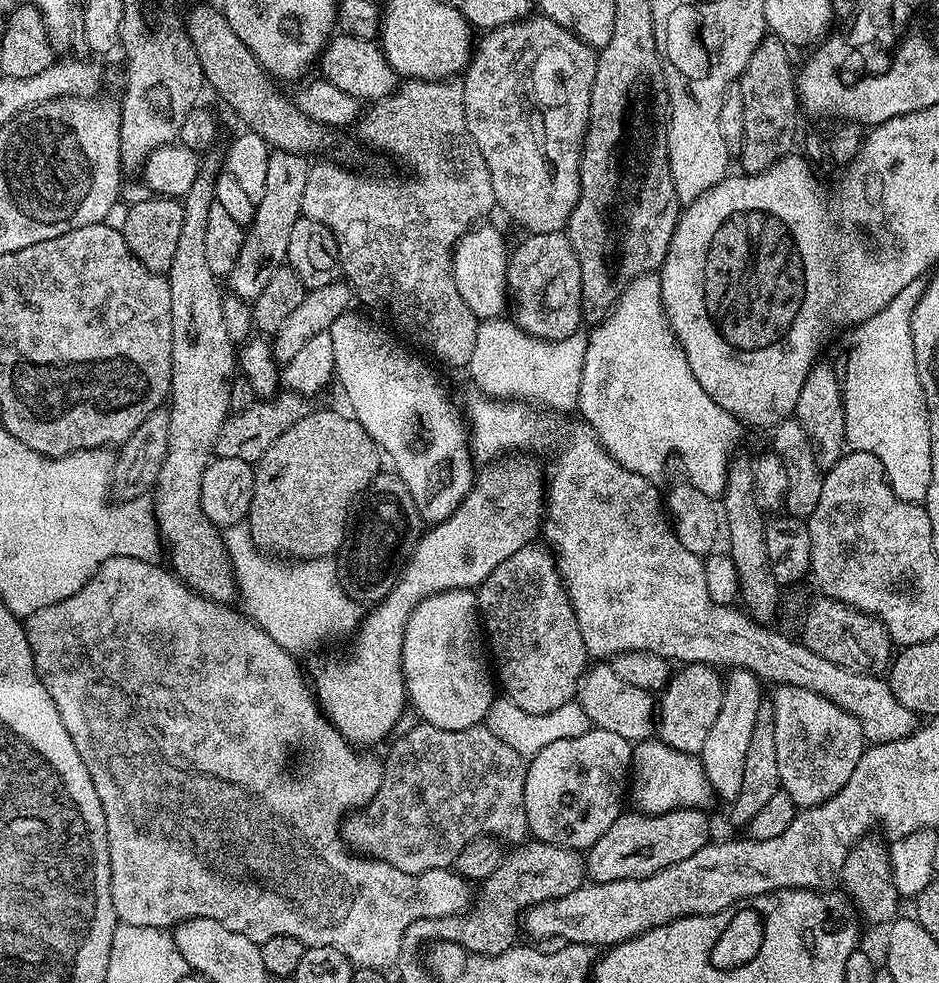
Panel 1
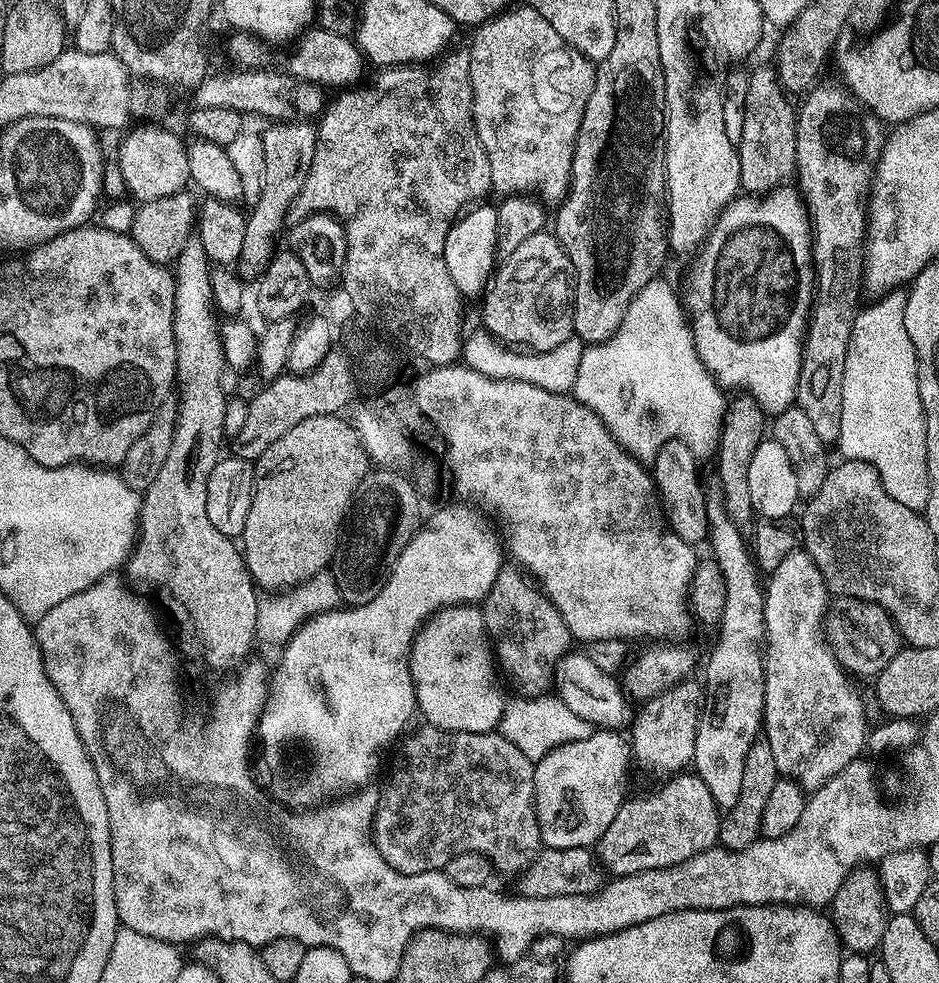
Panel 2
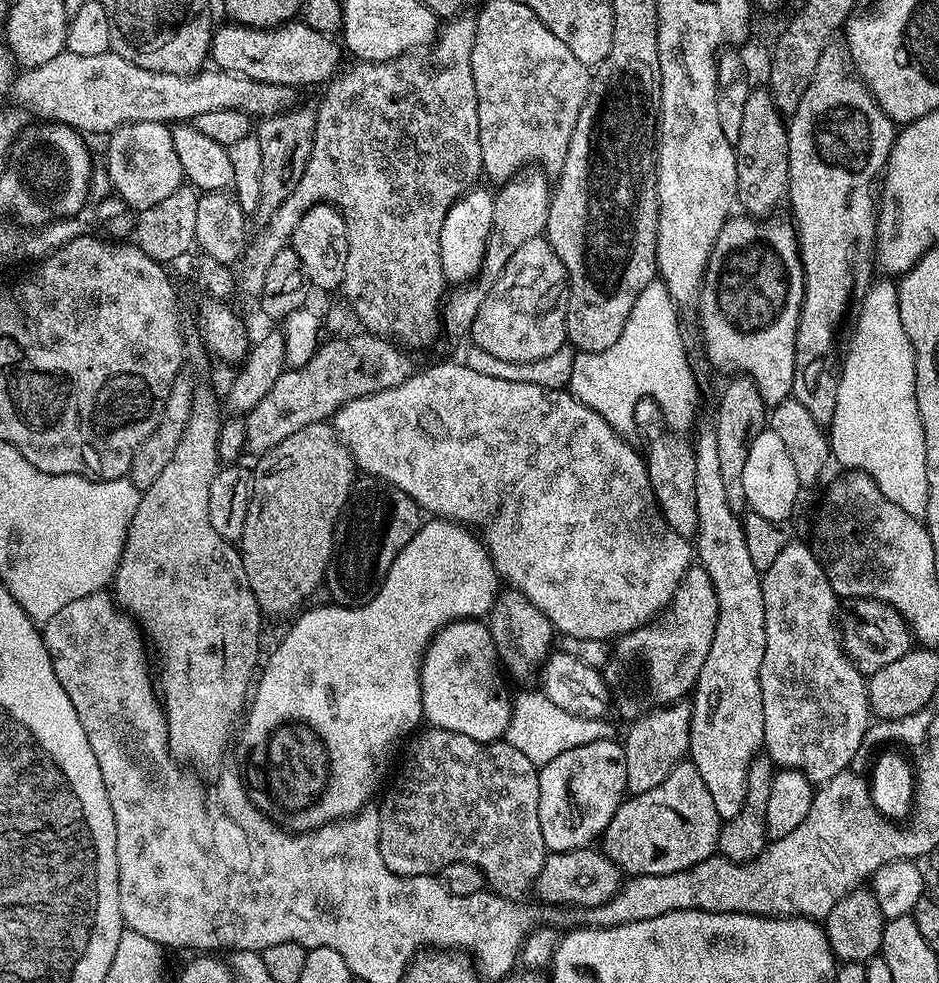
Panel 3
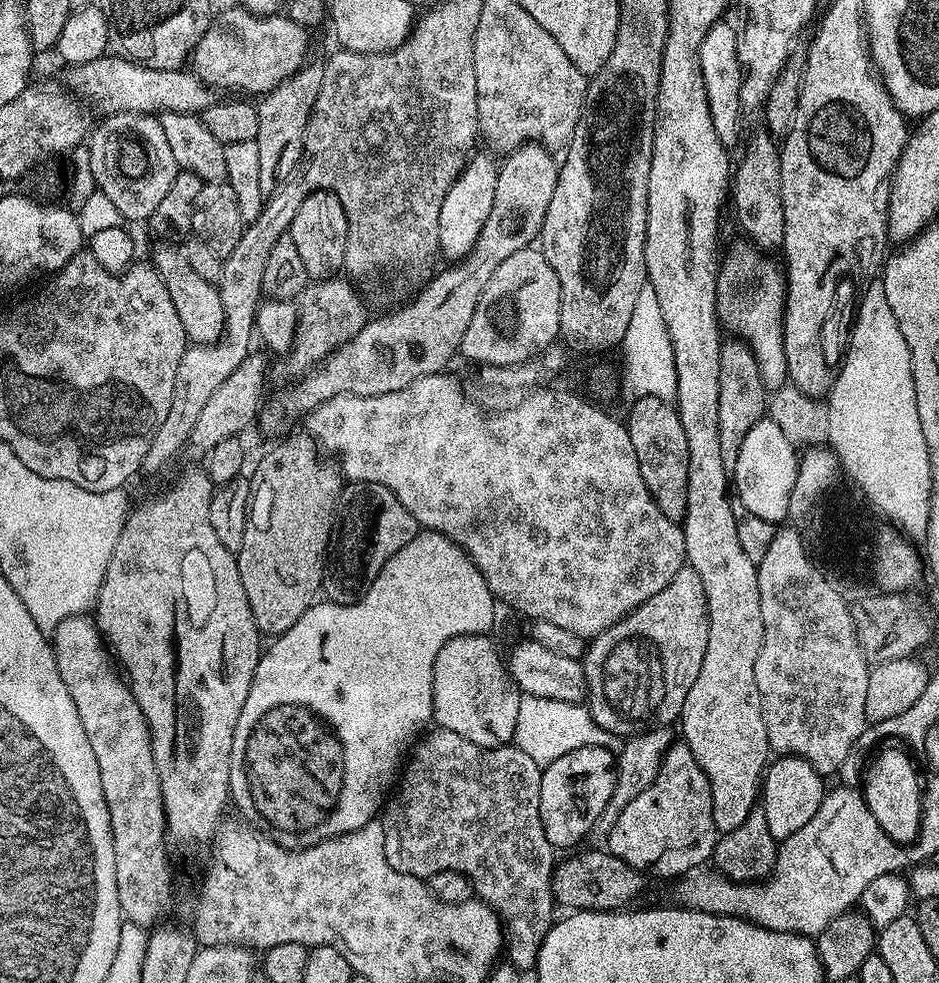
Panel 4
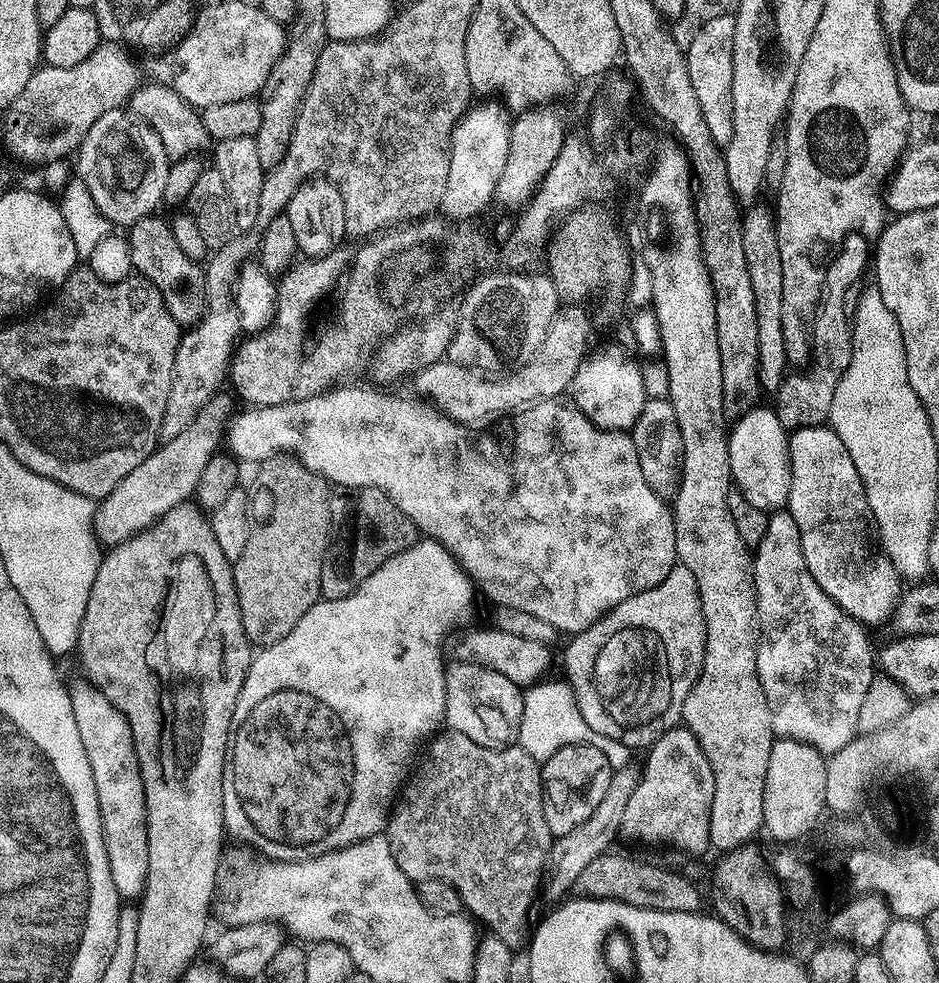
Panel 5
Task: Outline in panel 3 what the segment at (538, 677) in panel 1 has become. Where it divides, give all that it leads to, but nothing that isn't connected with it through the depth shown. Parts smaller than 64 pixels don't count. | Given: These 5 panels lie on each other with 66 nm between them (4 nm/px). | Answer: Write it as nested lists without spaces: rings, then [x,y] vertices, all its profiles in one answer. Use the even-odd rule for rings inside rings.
[[[501,591],[493,601],[486,623],[494,638],[496,655],[506,669],[507,675],[509,677],[512,675],[516,680],[528,680],[535,672],[537,675],[538,669],[553,651],[554,627],[548,615],[538,606],[534,606],[531,600],[526,599],[521,592],[507,591]]]

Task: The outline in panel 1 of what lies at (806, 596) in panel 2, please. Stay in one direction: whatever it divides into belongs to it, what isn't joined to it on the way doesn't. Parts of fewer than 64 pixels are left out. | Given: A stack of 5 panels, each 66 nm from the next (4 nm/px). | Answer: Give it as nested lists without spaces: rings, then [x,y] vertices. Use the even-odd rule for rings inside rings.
[[[790,684],[777,687],[775,692],[771,702],[774,706],[774,743],[778,749],[780,786],[782,791],[790,794],[797,809],[813,808],[838,794],[838,790],[850,782],[850,774],[854,774],[854,766],[858,766],[866,747],[862,726],[858,718],[818,692]]]

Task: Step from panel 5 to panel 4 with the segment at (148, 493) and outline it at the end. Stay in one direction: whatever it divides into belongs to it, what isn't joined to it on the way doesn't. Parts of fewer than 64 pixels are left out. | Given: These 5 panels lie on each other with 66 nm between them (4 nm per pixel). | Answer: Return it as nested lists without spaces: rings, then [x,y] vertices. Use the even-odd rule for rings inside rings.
[[[257,350],[249,351],[248,357],[210,394],[210,399],[206,401],[206,406],[202,406],[202,414],[198,414],[198,422],[194,422],[194,430],[190,439],[191,446],[197,448],[200,454],[206,454],[209,450],[218,444],[218,442],[230,436],[243,433],[243,428],[248,423],[257,419],[258,413],[262,407],[262,396],[260,400],[260,391],[264,388],[264,371],[268,364],[264,361],[264,356]]]

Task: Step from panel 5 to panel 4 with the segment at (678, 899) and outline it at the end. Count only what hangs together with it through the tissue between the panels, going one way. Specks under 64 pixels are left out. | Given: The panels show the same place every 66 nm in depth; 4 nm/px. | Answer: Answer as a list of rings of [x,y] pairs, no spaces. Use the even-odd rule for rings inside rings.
[[[580,852],[552,869],[552,898],[557,905],[565,904],[568,910],[620,910],[644,888],[644,880],[613,852]]]

